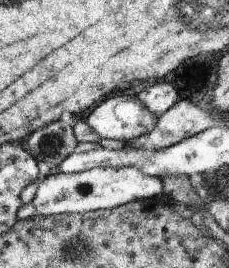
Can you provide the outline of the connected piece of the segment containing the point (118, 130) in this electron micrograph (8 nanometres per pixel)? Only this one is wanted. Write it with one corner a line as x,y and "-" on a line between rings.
122,93
104,98
92,108
85,123
99,138
127,141
148,134
156,126
156,118
158,116
148,112
135,95

